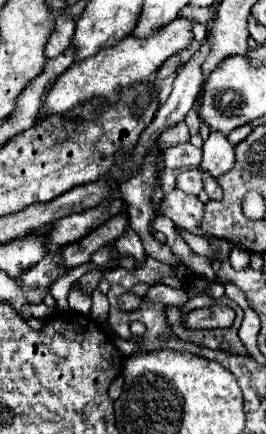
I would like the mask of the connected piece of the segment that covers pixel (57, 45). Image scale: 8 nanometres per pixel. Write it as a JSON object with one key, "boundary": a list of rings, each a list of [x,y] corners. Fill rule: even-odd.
{"boundary":[[[72,16],[56,18],[54,32],[50,34],[50,38],[46,42],[46,50],[44,50],[46,58],[54,58],[64,48],[68,48],[68,42],[72,42],[72,36],[74,36],[74,18]]]}

